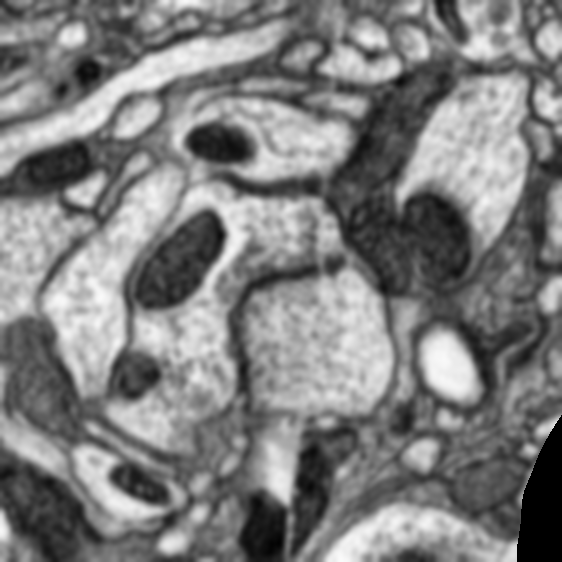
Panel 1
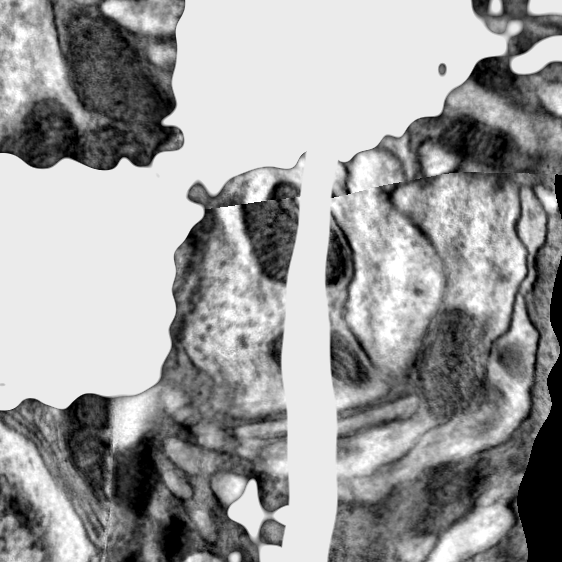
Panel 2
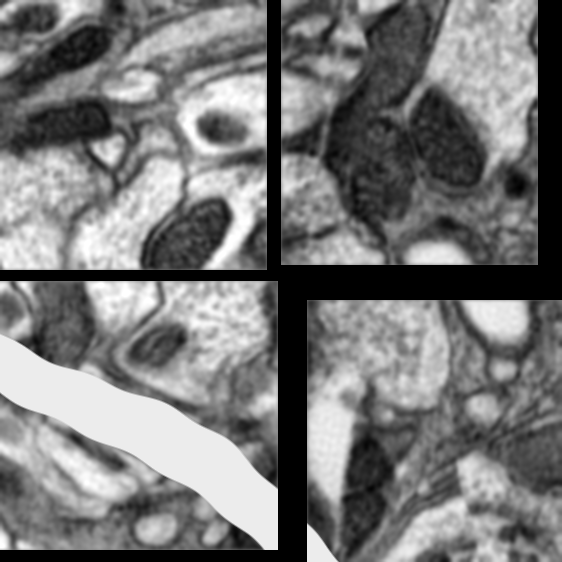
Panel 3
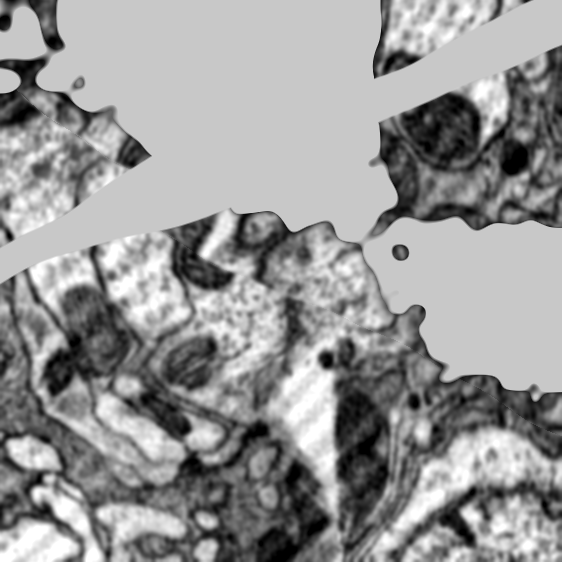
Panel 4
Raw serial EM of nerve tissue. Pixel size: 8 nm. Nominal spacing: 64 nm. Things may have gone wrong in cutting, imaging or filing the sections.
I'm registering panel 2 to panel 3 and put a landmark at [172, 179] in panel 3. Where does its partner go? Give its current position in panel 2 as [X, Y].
[361, 174]

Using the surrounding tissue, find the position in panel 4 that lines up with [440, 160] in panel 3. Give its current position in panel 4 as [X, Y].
[435, 152]

